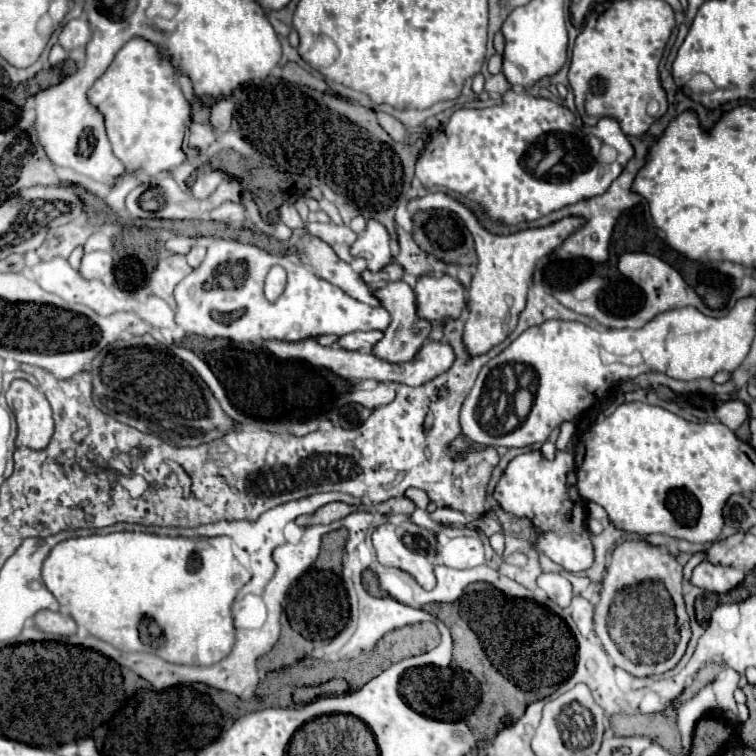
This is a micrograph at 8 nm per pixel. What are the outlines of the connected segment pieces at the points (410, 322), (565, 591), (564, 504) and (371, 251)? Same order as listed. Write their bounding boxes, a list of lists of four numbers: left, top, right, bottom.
[[372,282,430,364],[538,572,572,608],[494,450,594,572],[350,220,392,272]]

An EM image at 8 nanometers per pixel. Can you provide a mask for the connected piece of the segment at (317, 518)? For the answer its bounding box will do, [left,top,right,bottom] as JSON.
[296,502,360,526]

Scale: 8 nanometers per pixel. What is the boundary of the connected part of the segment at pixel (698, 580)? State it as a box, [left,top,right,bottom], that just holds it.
[690,560,746,594]

